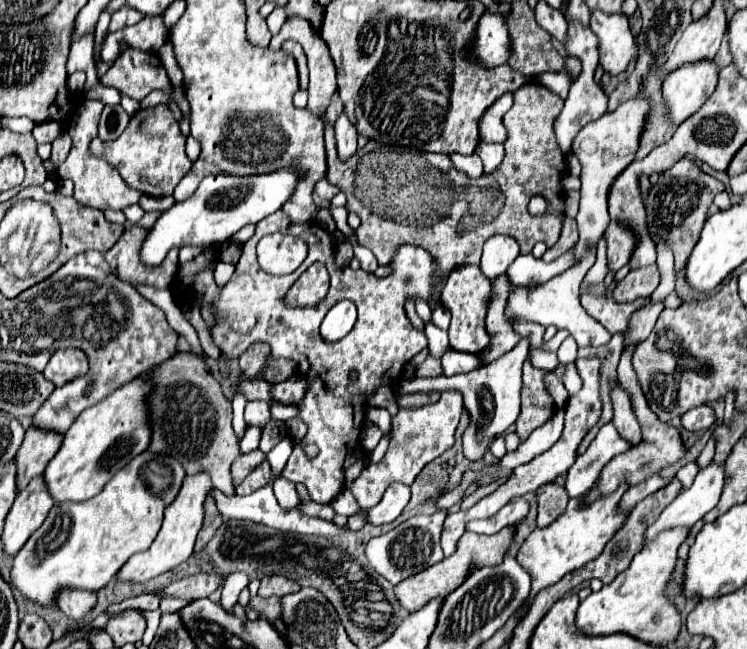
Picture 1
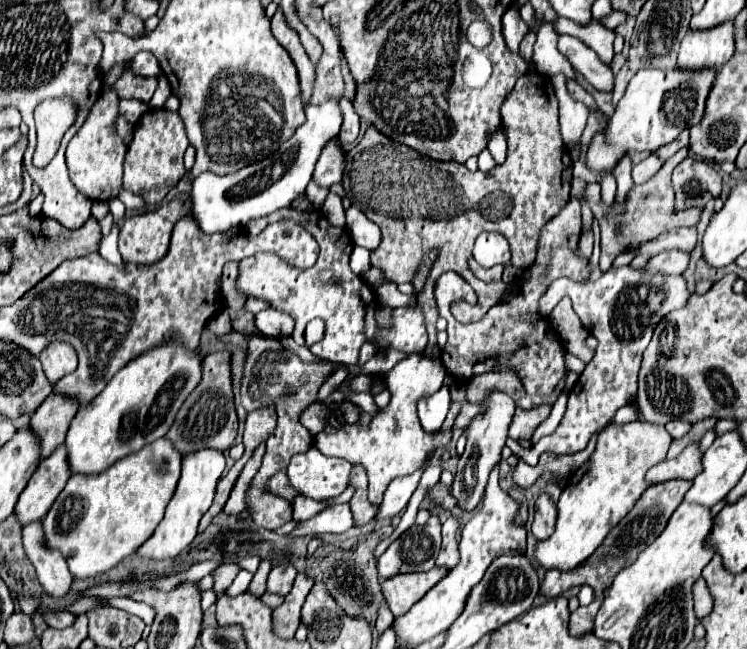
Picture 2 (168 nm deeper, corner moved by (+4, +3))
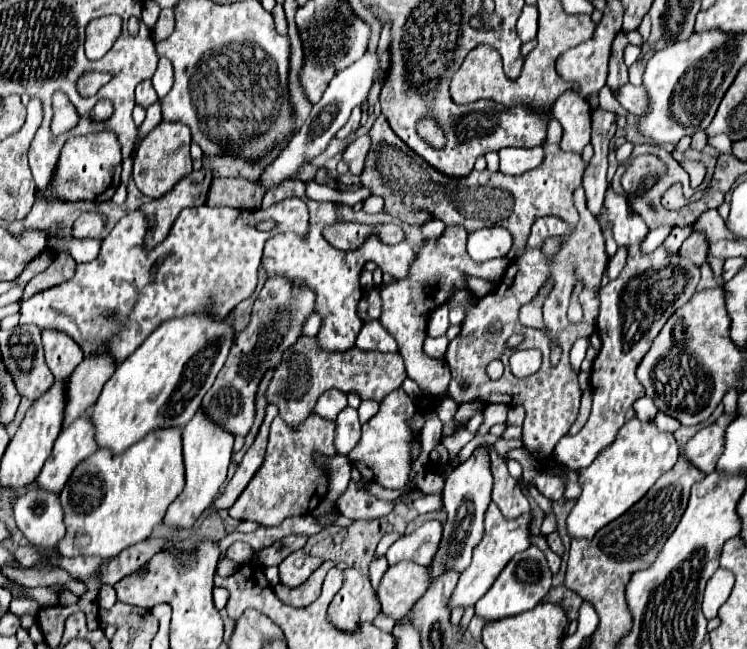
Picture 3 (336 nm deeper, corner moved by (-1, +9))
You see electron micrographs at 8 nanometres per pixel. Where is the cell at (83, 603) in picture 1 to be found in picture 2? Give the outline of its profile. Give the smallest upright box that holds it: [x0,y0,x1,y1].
[22,522,72,598]

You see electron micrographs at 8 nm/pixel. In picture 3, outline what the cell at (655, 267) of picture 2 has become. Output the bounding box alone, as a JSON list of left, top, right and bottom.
[679,232,709,266]

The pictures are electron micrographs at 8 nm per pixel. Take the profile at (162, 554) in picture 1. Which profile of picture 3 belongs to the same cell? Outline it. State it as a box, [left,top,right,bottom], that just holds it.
[165,408,233,528]

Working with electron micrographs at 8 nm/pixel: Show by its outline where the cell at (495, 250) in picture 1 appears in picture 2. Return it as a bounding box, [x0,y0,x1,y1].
[474,234,510,266]

